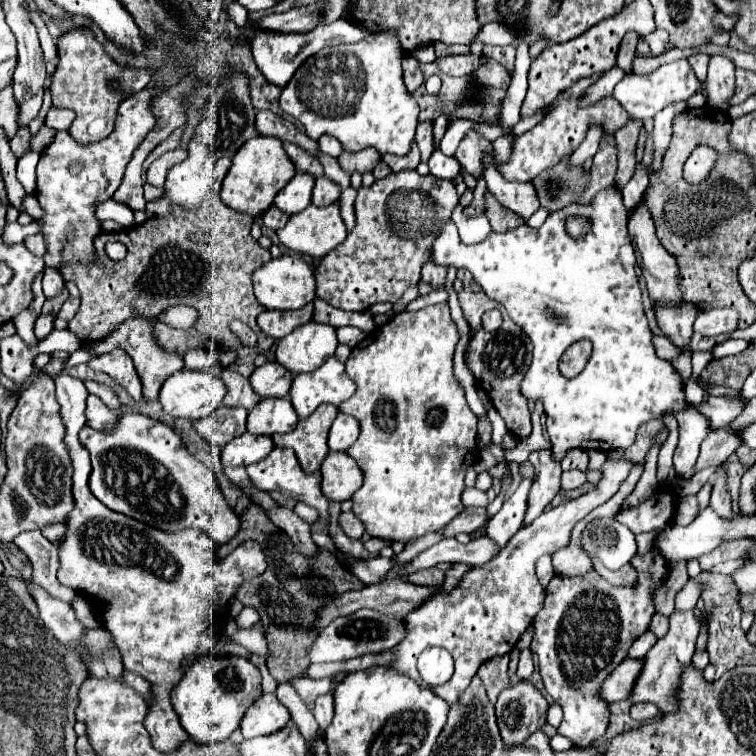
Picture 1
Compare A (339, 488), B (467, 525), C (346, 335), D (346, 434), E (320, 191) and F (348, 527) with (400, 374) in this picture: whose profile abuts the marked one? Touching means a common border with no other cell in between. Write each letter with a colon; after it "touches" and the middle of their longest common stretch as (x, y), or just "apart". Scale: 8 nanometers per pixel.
A: touches (361, 472)
B: touches (451, 519)
C: touches (360, 341)
D: touches (358, 425)
E: apart
F: touches (358, 518)

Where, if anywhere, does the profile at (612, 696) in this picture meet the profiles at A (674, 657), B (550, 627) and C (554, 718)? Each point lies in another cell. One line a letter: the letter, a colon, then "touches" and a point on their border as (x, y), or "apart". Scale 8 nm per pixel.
A: touches (634, 681)
B: touches (605, 678)
C: apart

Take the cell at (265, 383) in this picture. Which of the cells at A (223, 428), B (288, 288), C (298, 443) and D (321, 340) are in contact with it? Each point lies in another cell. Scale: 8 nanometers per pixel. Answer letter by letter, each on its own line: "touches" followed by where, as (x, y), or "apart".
A: apart
B: apart
C: apart
D: touches (285, 367)

